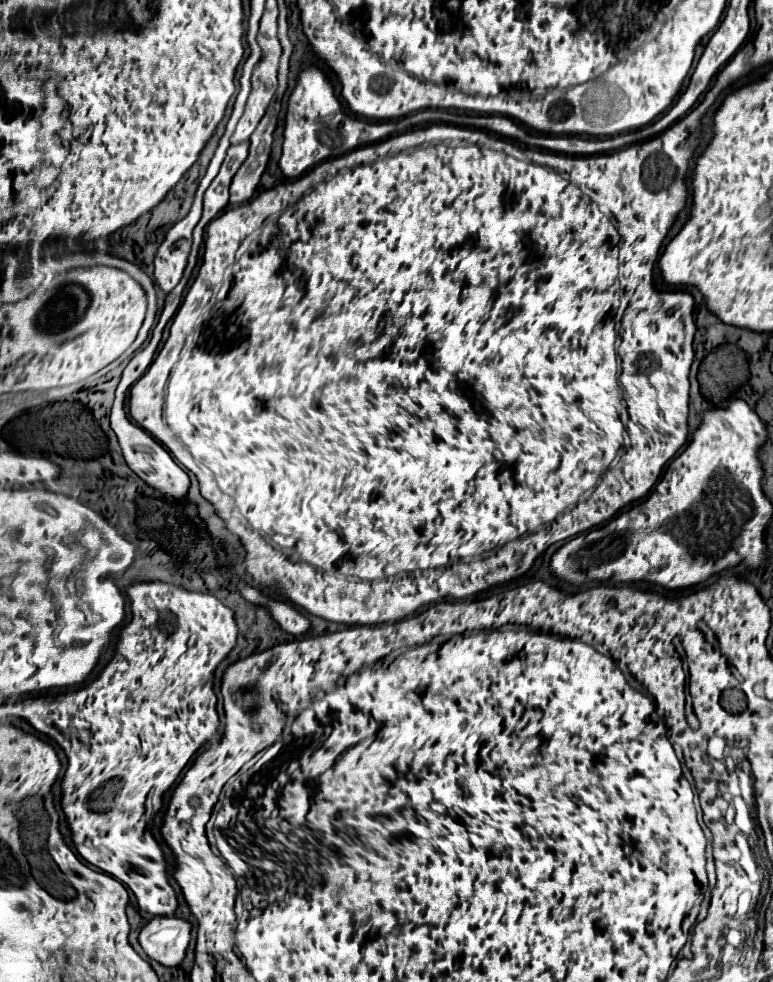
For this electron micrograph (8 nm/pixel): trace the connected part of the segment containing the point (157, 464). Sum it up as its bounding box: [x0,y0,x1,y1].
[111,398,189,500]

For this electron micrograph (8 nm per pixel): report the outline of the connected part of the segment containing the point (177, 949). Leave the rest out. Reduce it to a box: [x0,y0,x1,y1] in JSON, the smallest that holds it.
[139,916,191,966]

